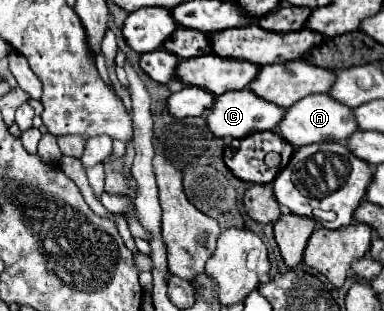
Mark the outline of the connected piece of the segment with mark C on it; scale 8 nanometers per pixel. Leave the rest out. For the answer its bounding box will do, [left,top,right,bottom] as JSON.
[205,88,283,138]

